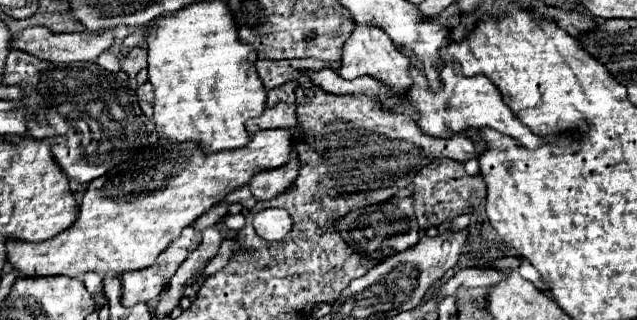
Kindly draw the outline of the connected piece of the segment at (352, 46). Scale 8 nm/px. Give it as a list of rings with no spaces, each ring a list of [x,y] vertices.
[[[355,24],[353,28],[353,34],[345,40],[345,46],[343,46],[343,58],[341,58],[341,68],[339,68],[339,74],[347,80],[351,78],[357,78],[361,74],[369,74],[381,82],[385,82],[391,90],[391,98],[385,98],[381,96],[381,102],[385,108],[401,108],[403,112],[409,112],[409,108],[397,100],[397,96],[401,92],[405,92],[409,86],[411,86],[411,78],[407,74],[407,56],[403,56],[395,44],[391,42],[391,38],[385,34],[385,30],[381,30],[379,26],[373,26],[373,24]]]

